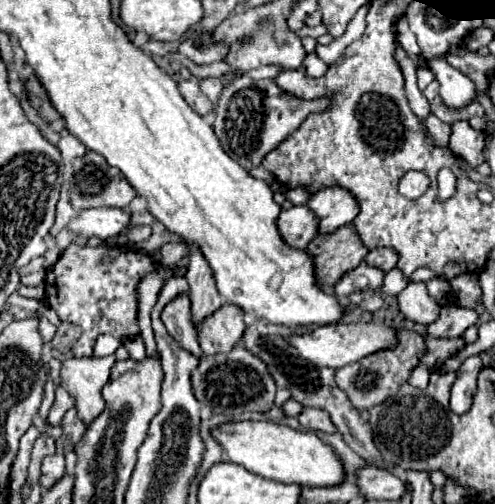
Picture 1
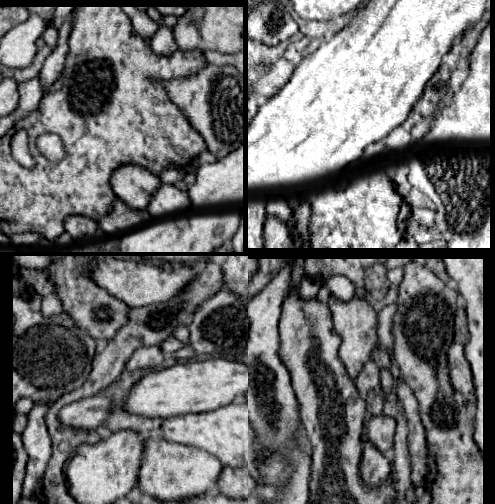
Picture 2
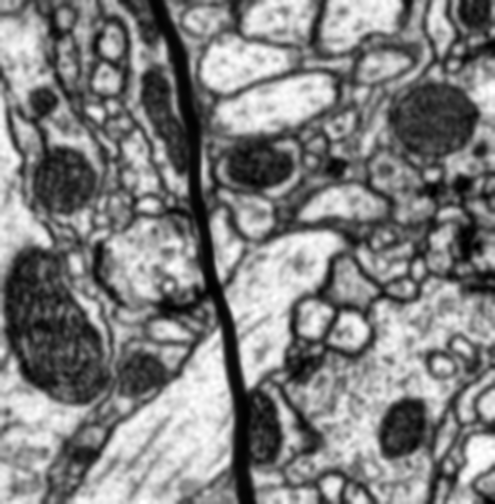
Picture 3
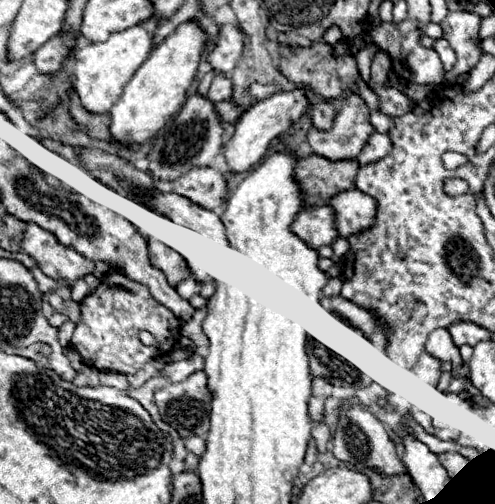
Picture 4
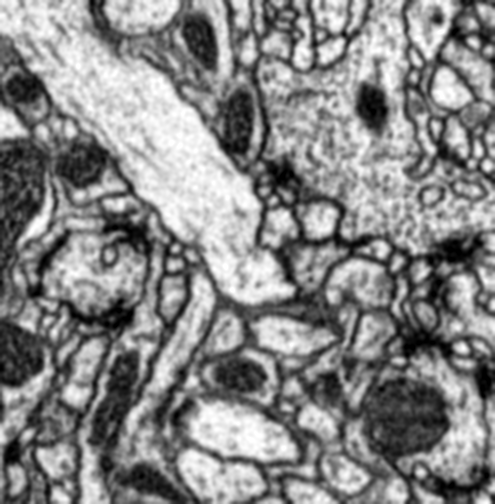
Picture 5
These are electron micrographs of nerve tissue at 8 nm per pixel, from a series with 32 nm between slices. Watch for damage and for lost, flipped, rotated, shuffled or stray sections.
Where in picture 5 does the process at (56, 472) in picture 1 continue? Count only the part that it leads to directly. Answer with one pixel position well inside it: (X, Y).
(58, 460)

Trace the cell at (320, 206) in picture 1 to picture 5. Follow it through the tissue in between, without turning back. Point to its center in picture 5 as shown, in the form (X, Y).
(318, 220)

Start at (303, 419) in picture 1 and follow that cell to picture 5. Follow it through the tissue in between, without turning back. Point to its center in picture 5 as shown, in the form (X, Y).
(313, 419)

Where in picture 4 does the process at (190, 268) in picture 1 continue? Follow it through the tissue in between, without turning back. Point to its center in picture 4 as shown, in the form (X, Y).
(205, 225)

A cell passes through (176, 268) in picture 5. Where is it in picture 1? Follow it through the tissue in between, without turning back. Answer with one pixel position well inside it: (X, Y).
(167, 461)

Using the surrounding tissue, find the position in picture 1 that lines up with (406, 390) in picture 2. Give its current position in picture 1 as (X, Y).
(32, 430)

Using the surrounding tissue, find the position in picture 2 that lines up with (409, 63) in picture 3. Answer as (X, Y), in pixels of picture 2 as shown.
(68, 412)

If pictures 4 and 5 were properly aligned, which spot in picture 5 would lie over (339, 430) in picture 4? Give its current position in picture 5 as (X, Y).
(192, 58)

